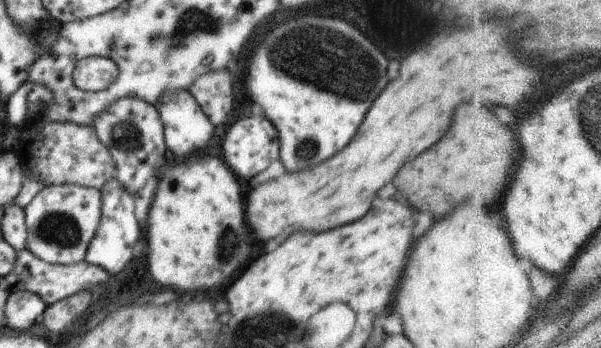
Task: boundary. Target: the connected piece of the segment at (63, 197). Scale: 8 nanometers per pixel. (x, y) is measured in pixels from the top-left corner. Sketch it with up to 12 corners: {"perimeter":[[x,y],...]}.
{"perimeter":[[46,186],[27,206],[25,248],[51,264],[84,260],[100,189]]}

